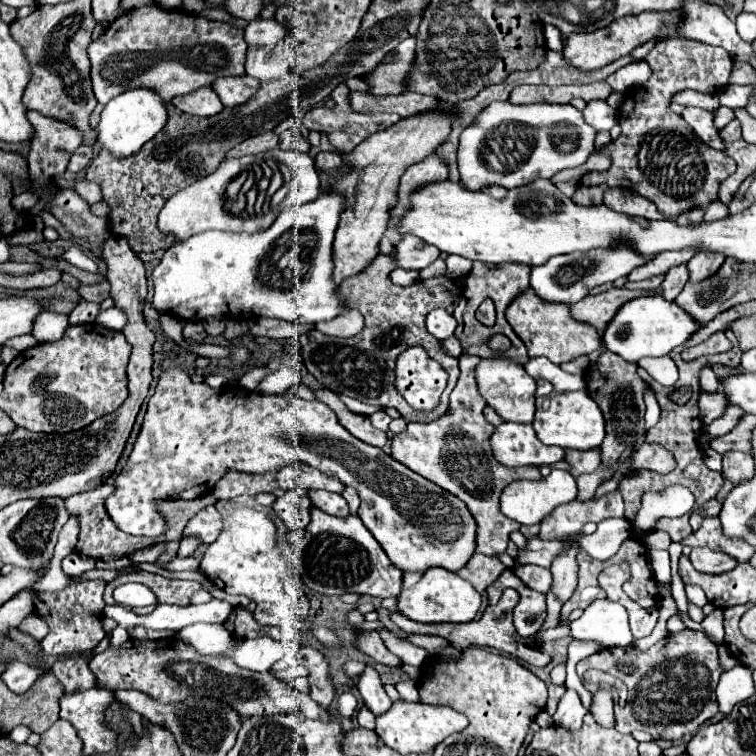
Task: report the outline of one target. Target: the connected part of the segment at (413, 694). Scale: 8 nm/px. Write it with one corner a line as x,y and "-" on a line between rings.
411,679
399,681
395,687
397,687
401,699
405,699
405,701
419,701
419,693
417,693
417,683
415,681
411,681

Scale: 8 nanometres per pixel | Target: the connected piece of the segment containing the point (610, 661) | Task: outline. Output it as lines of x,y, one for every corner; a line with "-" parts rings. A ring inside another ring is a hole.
685,629
667,637
663,643
659,641
643,653
633,647
601,649
599,653
589,655
579,663
579,677
587,667
617,675
627,685
629,699
625,707
618,705
618,696
615,694
615,729
621,733
633,733
635,729
641,729
647,731
653,739
677,741
687,735
693,735
699,725
703,725
719,711
715,697
715,687
721,675
721,667
717,661
717,645
711,643
709,637
701,631
-
621,665
629,665
635,671
623,673
619,671

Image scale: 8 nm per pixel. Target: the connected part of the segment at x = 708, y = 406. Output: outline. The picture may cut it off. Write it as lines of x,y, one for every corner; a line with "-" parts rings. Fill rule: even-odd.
701,389
701,395
699,395
699,417
701,417
703,423
711,423
713,419
721,417
723,409
725,409
725,397
723,397
721,391
709,393
709,391

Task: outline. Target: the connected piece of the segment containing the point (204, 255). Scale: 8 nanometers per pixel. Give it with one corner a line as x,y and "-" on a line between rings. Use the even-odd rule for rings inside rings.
329,189
321,191
315,201
281,211
275,223
261,233
247,235
205,231
169,247
151,275
155,285
155,309
185,321
203,321
207,317
225,313
231,313
233,317
275,317
291,323
319,323
337,317
343,303
335,295
337,285
331,281
331,243
345,205
347,197
335,189

